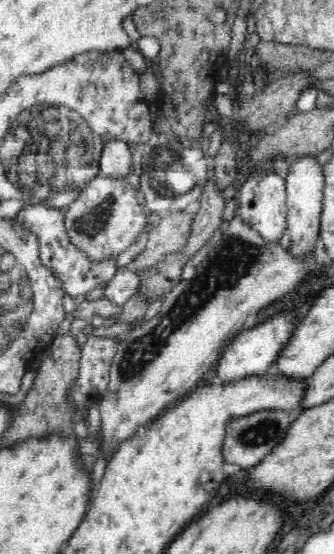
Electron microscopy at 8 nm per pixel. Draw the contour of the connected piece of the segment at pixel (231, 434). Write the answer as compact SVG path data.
M280 409L262 410L258 414L250 414L243 418L234 418L228 424L228 432L226 432L226 440L222 444L222 453L226 462L237 464L242 468L248 468L260 464L262 460L269 456L278 444L282 444L282 440L286 438L292 422L296 419L297 414L291 411Z

